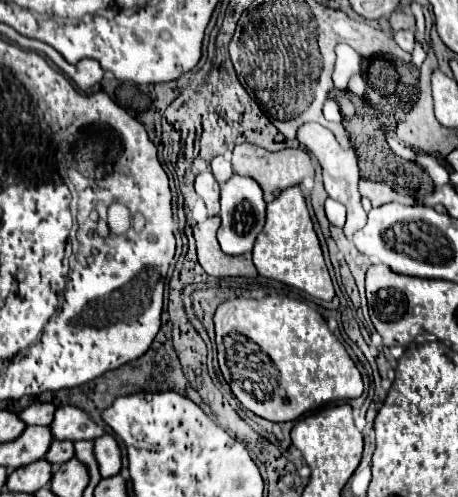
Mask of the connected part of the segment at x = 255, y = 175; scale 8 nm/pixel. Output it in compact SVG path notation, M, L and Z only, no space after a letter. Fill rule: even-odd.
M239 144L235 146L233 150L233 170L239 174L239 176L249 176L253 178L263 194L265 194L265 202L271 202L273 198L277 198L277 194L289 186L295 186L295 184L301 184L303 178L307 176L315 176L315 168L313 168L313 162L309 158L309 154L301 148L285 148L281 152L269 152L261 146L255 146L255 144Z

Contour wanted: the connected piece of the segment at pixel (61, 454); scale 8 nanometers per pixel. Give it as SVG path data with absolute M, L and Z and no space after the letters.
M53 440L47 454L45 454L45 460L51 462L53 466L61 466L63 462L71 460L75 454L73 454L73 442L65 440L65 442L59 442L59 440Z

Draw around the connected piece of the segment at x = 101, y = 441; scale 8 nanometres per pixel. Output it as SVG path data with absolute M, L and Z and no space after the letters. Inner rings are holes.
M103 434L93 440L95 442L95 460L99 462L99 474L103 478L115 476L121 470L121 452L113 436Z

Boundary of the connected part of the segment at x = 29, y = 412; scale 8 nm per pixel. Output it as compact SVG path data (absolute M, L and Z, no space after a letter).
M31 404L23 412L19 412L19 420L25 426L49 426L53 412L55 412L53 404Z

